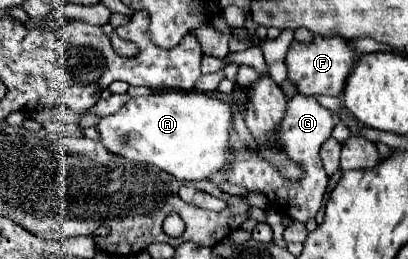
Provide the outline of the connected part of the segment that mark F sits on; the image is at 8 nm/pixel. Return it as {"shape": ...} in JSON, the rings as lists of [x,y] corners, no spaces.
{"shape":[[[320,38],[312,44],[292,42],[286,54],[288,80],[296,86],[296,92],[302,96],[340,96],[344,82],[352,70],[352,62],[358,60],[348,40],[342,38]]]}

